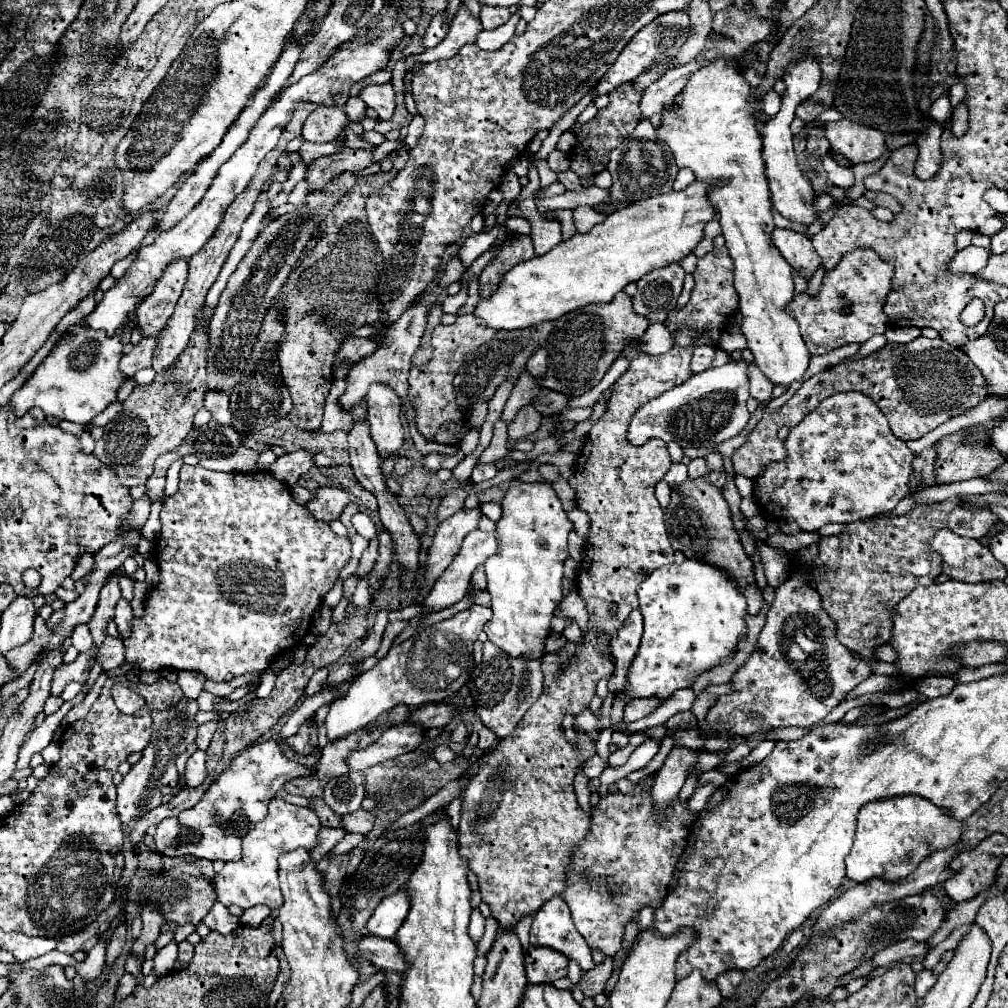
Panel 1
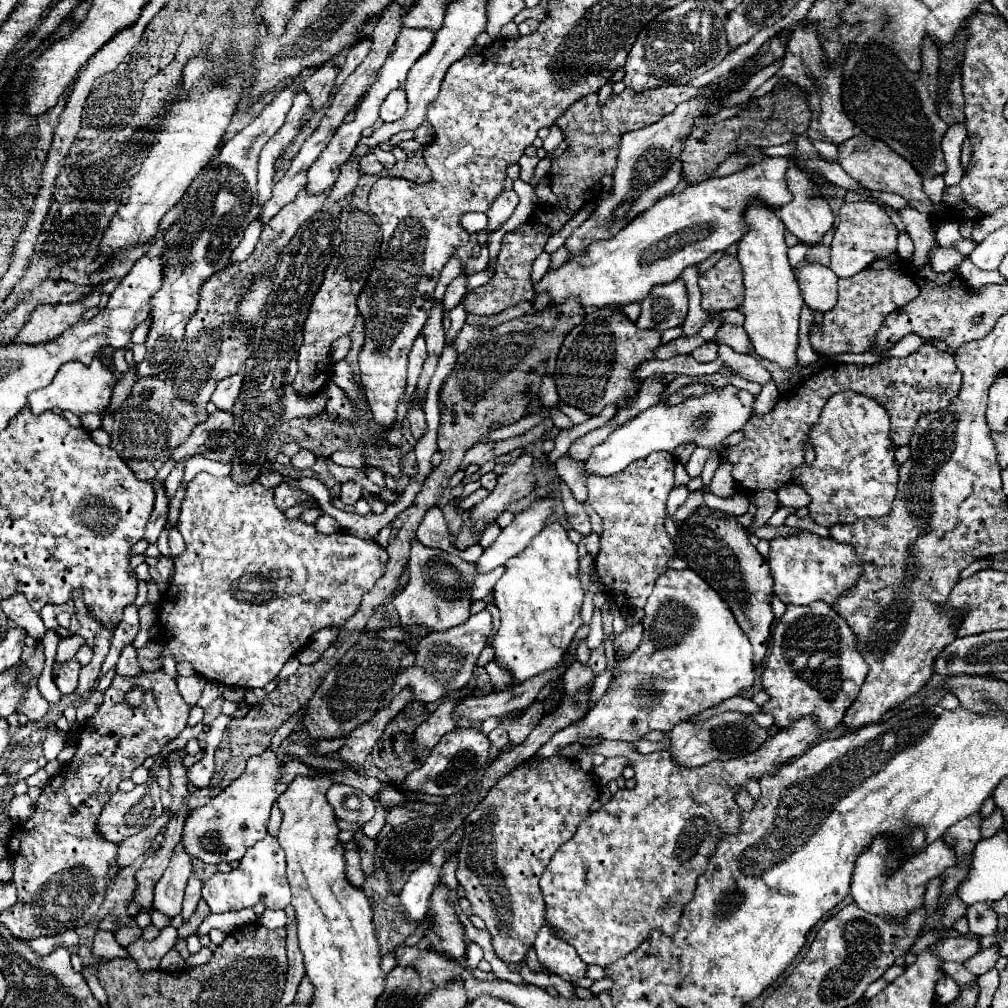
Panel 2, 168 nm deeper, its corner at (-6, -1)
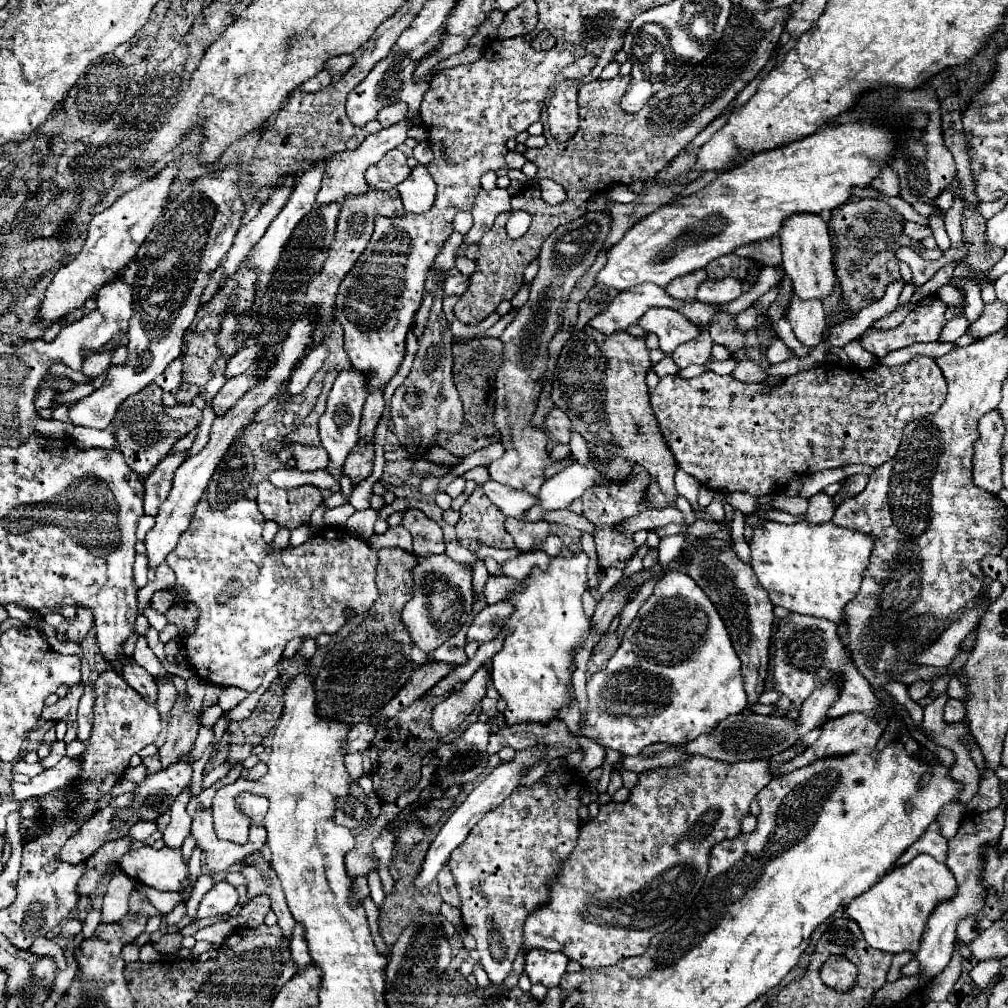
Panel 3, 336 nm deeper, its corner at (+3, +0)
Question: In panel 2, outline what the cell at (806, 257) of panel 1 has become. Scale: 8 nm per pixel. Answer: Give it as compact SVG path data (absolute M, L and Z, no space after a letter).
M802 260L796 266L796 278L798 278L798 286L800 292L804 296L804 302L812 308L812 310L830 310L832 304L836 304L836 274L824 266L824 264L810 264L806 260Z

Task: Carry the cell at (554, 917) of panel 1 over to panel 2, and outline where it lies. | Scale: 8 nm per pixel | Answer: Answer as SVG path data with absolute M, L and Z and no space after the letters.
M542 926L536 942L534 942L538 960L550 972L562 976L564 980L574 980L586 976L588 964L582 962L576 948L572 948L566 940L562 940L550 926Z

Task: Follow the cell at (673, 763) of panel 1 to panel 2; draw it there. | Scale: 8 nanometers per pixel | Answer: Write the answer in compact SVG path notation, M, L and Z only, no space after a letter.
M724 712L706 722L676 724L670 730L670 740L672 740L670 754L676 760L676 764L680 764L682 768L698 768L714 760L730 760L730 758L744 756L752 750L758 750L766 742L766 738L768 738L768 730L754 724L746 714Z

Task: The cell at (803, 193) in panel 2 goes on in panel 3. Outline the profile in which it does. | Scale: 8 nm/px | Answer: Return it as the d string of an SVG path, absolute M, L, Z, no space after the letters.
M807 213L799 217L791 217L791 221L783 225L779 239L783 249L783 271L791 277L795 297L803 301L807 299L825 301L835 289L833 249L831 249L827 223L821 217L807 217Z

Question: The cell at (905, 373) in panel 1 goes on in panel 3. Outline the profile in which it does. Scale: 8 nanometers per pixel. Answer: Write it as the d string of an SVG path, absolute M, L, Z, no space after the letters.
M915 357L907 365L875 365L875 369L867 371L823 363L815 369L785 377L781 385L771 389L757 383L741 383L733 375L717 375L711 371L695 379L669 375L651 391L651 407L679 469L717 493L745 491L763 497L783 489L793 475L811 475L851 463L869 467L883 465L897 453L905 425L935 413L943 405L945 393L947 383L937 363L929 357Z

